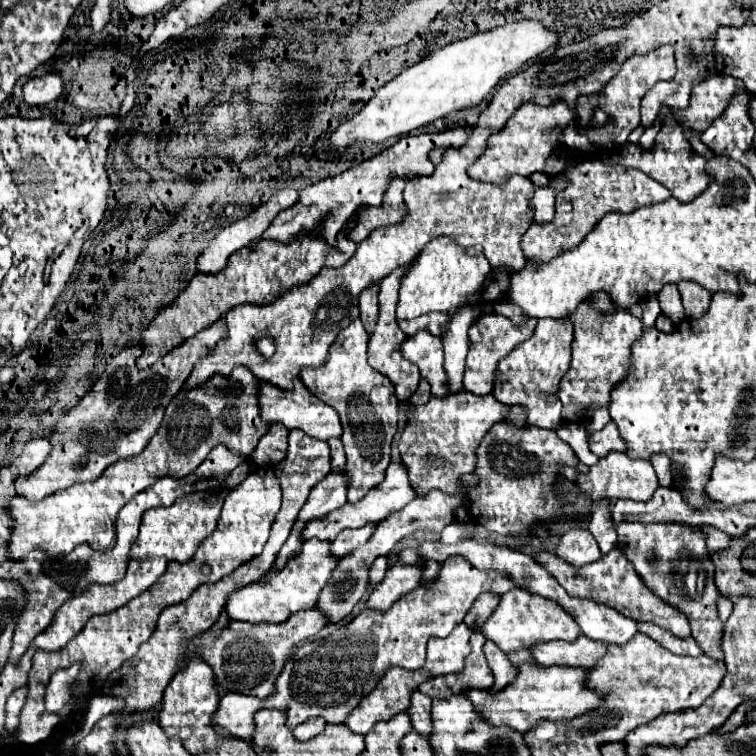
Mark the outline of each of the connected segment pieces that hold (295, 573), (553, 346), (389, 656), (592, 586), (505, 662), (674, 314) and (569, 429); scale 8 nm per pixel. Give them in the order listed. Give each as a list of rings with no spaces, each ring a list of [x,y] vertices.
[[[308,539],[304,541],[300,553],[296,553],[282,571],[270,571],[264,581],[256,581],[232,593],[232,597],[228,597],[226,601],[230,619],[246,623],[280,623],[286,621],[290,613],[316,607],[320,591],[326,587],[332,571],[338,567],[340,561],[330,553],[330,545],[332,541]]]
[[[540,319],[532,337],[518,345],[504,361],[500,361],[500,373],[492,393],[496,393],[496,399],[504,401],[506,405],[528,407],[528,425],[544,429],[560,427],[562,405],[556,393],[560,377],[568,371],[570,365],[572,333],[574,329],[570,319]]]
[[[448,557],[440,569],[436,589],[416,587],[404,595],[388,613],[372,613],[364,609],[348,625],[332,635],[308,641],[298,647],[274,681],[274,693],[260,699],[242,693],[226,693],[220,699],[216,725],[226,733],[236,733],[250,745],[254,743],[254,715],[262,709],[280,709],[286,717],[286,727],[294,729],[310,717],[324,717],[330,723],[344,723],[356,705],[378,685],[390,667],[420,669],[424,665],[426,643],[430,635],[446,637],[454,625],[464,621],[480,593],[504,595],[514,585],[500,573],[480,573],[464,557]]]
[[[612,549],[602,559],[594,561],[592,565],[580,567],[580,569],[568,565],[564,559],[560,559],[558,555],[552,555],[548,551],[538,553],[536,561],[544,563],[544,567],[558,579],[558,583],[572,597],[592,599],[592,601],[608,605],[608,607],[612,607],[612,609],[616,609],[616,611],[624,613],[626,617],[632,617],[640,623],[654,623],[658,627],[666,627],[670,633],[674,633],[680,639],[686,639],[690,635],[688,619],[684,617],[684,613],[680,613],[678,609],[672,609],[672,605],[664,605],[664,601],[660,601],[656,595],[648,593],[648,589],[644,589],[644,583],[640,581],[640,577],[632,569],[630,561],[620,553],[620,549]]]
[[[486,639],[484,643],[484,653],[486,653],[486,659],[488,659],[488,665],[490,669],[494,671],[494,687],[488,689],[490,695],[496,695],[500,693],[510,681],[516,679],[516,665],[506,657],[504,651],[500,651],[500,647],[496,643],[492,643],[490,639]]]
[[[666,285],[660,293],[658,293],[658,301],[660,307],[664,311],[664,315],[668,315],[672,321],[682,321],[684,315],[684,307],[680,301],[680,293],[676,289],[676,285]]]
[[[564,423],[558,431],[558,437],[562,439],[562,441],[566,441],[572,449],[574,449],[574,453],[578,455],[578,459],[584,463],[584,465],[588,465],[588,467],[592,467],[592,465],[596,465],[596,461],[598,461],[598,457],[594,455],[594,453],[590,453],[590,449],[588,449],[588,437],[586,437],[586,429],[580,425],[580,423]]]

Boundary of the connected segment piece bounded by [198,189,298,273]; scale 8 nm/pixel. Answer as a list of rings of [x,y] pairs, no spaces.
[[[282,189],[278,193],[274,193],[266,203],[262,203],[260,207],[256,207],[246,219],[240,219],[236,223],[232,223],[230,227],[222,229],[212,245],[208,249],[204,249],[204,253],[198,257],[198,271],[204,271],[204,273],[218,273],[220,269],[224,269],[228,265],[228,257],[236,251],[236,249],[242,249],[242,247],[248,247],[250,243],[254,243],[256,239],[262,237],[262,233],[270,227],[270,223],[276,219],[276,215],[282,211],[282,209],[290,209],[292,205],[296,205],[298,201],[298,191],[294,189]]]

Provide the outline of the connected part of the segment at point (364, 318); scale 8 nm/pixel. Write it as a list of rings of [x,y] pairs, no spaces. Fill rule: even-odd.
[[[372,283],[358,297],[360,321],[364,323],[364,329],[368,331],[368,335],[372,335],[372,331],[376,327],[376,317],[378,317],[378,291],[380,291],[380,285],[378,283]]]

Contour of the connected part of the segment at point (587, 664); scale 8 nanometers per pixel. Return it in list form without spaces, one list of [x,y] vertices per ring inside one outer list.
[[[580,635],[574,643],[568,641],[550,641],[530,649],[534,661],[538,665],[568,665],[568,667],[582,667],[592,669],[600,657],[606,653],[606,645],[602,641],[592,641]]]

